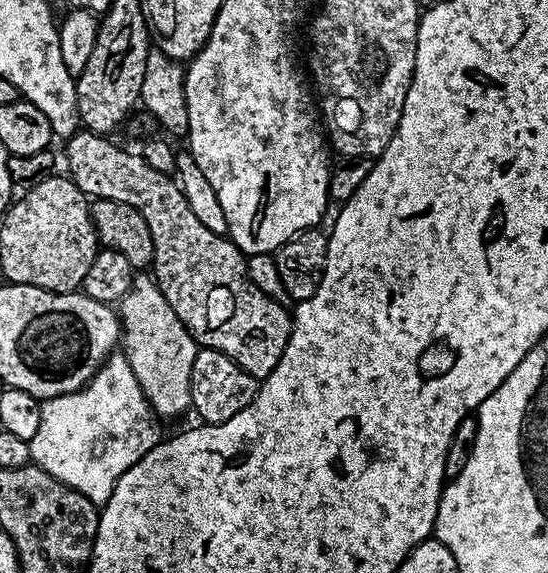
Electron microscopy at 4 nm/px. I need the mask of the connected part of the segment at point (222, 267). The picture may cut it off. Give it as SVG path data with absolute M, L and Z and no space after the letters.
M84 128L78 129L76 134L73 134L64 143L65 158L63 154L63 162L69 165L67 170L68 177L72 178L73 182L79 187L84 194L92 196L94 199L106 198L107 200L115 200L123 204L131 204L131 208L135 208L139 212L139 216L143 216L143 220L147 220L147 228L151 228L151 240L155 244L155 252L153 253L153 265L151 267L152 277L157 283L157 287L163 292L163 296L167 300L167 304L171 304L171 308L175 308L175 316L179 316L179 320L184 326L189 329L193 336L194 342L198 347L209 347L226 354L231 360L235 360L235 364L242 366L252 378L263 380L270 372L279 364L279 360L283 356L283 352L289 343L289 337L293 331L293 320L290 311L280 306L273 298L268 298L255 283L249 279L249 266L246 255L241 253L240 248L234 244L233 239L226 236L224 233L216 234L195 211L189 207L189 202L185 199L185 194L172 181L174 180L170 175L159 172L155 168L151 168L151 164L147 164L147 160L141 157L140 153L133 152L128 154L125 150L120 150L115 143L104 134L95 134L91 130Z

